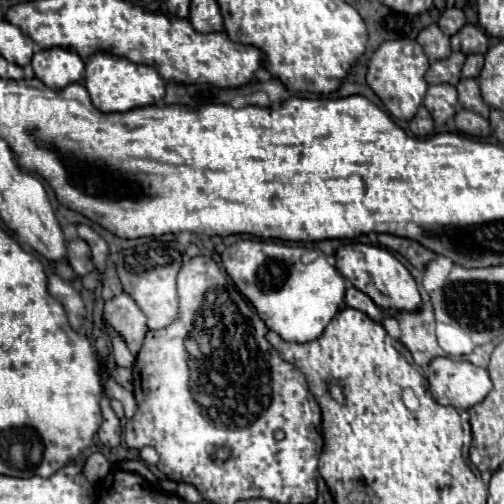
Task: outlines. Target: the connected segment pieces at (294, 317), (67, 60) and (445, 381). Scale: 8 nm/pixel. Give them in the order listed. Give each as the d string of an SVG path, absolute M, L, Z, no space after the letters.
M238 240L222 252L222 264L240 292L254 304L266 326L280 334L286 342L316 340L344 304L346 280L320 250L308 250L300 244L284 244L272 240Z
M64 48L38 50L32 58L32 70L48 88L64 88L72 82L82 80L84 62L76 52Z
M434 358L426 368L426 378L436 402L462 410L482 402L492 390L488 372L468 360Z

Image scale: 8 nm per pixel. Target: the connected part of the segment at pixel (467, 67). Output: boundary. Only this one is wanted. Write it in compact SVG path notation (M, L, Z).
M468 54L466 62L462 66L462 78L478 78L482 64L484 64L482 54Z

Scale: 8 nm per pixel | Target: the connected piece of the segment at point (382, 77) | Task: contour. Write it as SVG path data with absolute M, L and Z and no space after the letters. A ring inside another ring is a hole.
M402 37L382 42L376 48L376 52L368 62L366 82L382 100L388 114L392 114L398 120L410 120L416 114L418 106L422 104L422 98L428 88L424 80L426 70L428 70L428 58L424 54L424 48L416 40Z

